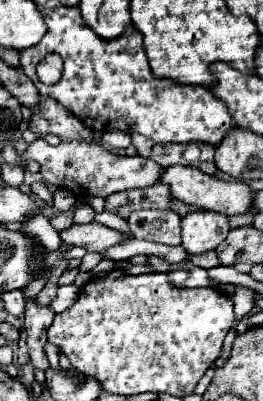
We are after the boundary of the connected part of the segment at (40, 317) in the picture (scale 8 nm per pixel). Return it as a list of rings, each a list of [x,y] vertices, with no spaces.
[[[24,297],[26,301],[26,311],[24,311],[24,331],[26,331],[26,341],[28,341],[28,349],[30,349],[30,363],[36,369],[44,369],[48,367],[48,357],[44,353],[44,345],[46,345],[46,333],[48,327],[52,325],[54,319],[54,311],[50,307],[38,307],[36,297]]]

